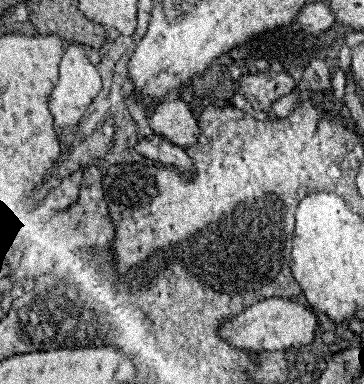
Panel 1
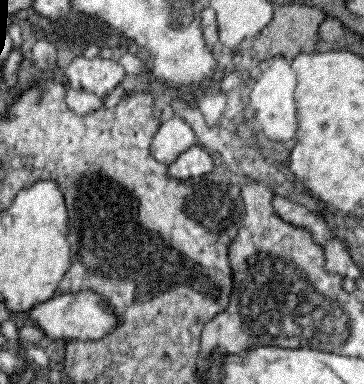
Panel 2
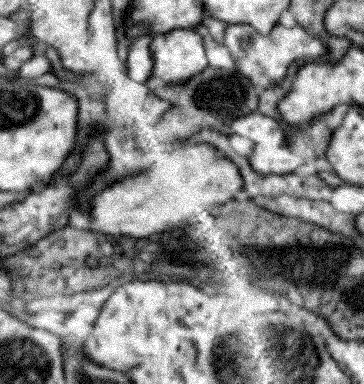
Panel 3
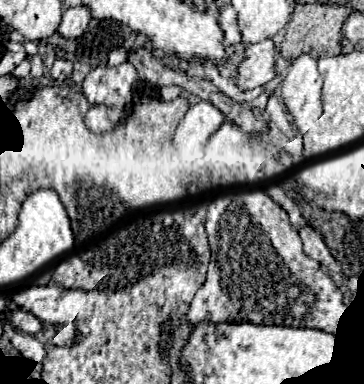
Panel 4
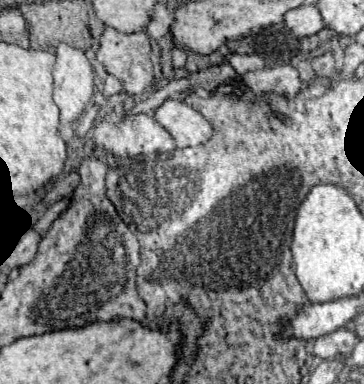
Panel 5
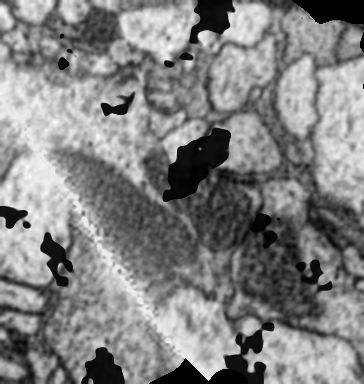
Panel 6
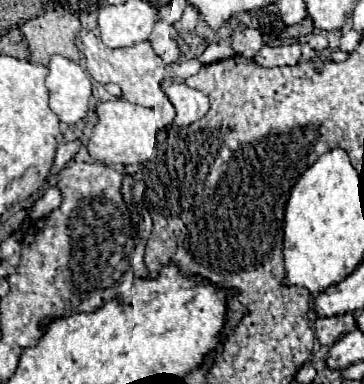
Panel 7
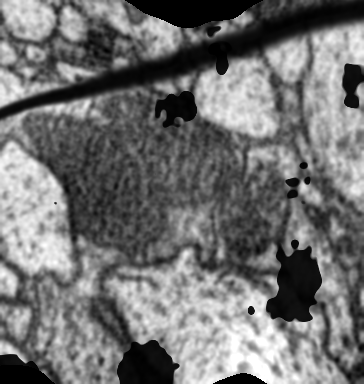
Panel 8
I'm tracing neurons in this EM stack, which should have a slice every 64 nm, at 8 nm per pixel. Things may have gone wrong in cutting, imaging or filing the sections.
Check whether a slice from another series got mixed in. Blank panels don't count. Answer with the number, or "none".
3

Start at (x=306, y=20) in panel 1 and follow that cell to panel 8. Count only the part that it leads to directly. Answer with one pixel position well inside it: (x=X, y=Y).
(x=72, y=22)

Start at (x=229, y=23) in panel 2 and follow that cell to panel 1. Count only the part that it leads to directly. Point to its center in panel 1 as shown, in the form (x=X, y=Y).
(x=109, y=2)

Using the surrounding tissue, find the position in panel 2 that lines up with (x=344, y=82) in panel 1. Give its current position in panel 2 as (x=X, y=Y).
(x=18, y=69)

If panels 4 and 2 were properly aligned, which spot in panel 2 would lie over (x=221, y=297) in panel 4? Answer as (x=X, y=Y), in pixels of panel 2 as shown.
(x=241, y=317)

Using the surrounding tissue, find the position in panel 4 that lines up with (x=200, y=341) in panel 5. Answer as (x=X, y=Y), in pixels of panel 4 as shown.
(x=140, y=336)

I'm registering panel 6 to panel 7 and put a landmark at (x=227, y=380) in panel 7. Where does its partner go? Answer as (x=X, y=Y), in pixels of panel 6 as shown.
(x=131, y=367)

